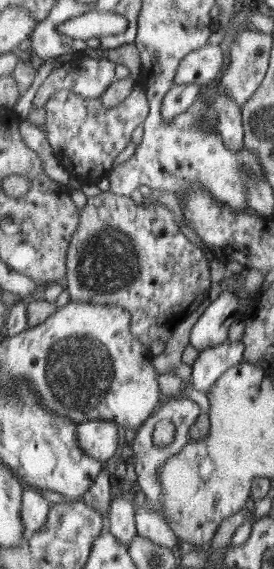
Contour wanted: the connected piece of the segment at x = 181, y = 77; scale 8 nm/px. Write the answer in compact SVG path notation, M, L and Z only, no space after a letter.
M206 44L202 48L198 48L189 52L180 62L177 72L174 76L174 85L178 83L198 83L203 88L206 85L212 85L225 70L227 63L224 62L224 54L220 45Z

